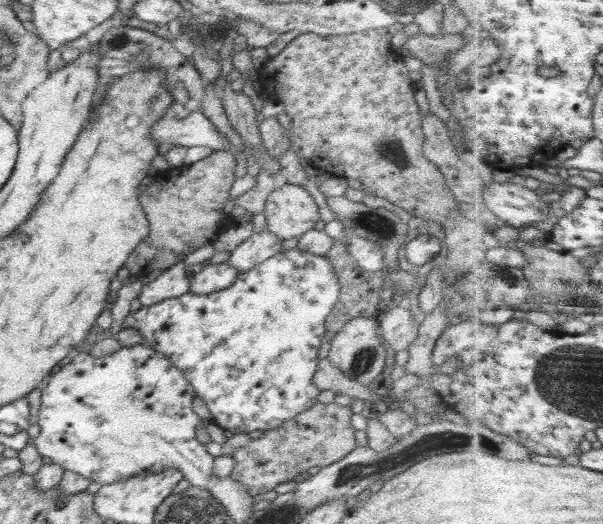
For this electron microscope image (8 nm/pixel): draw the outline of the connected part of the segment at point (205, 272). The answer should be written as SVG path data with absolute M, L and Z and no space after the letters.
M228 261L209 264L190 278L189 292L209 295L220 289L227 289L237 279L239 272Z

